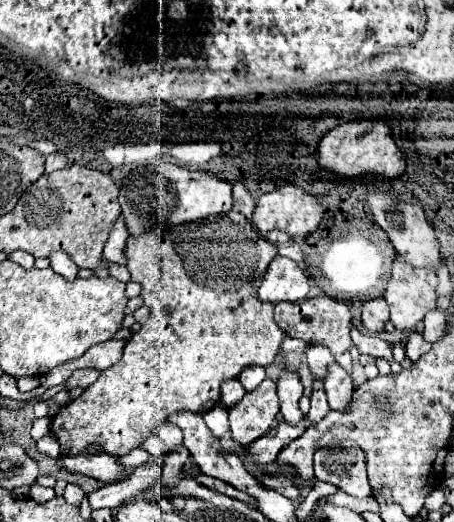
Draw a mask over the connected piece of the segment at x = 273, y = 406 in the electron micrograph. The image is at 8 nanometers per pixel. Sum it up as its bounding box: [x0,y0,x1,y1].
[229,379,279,445]

